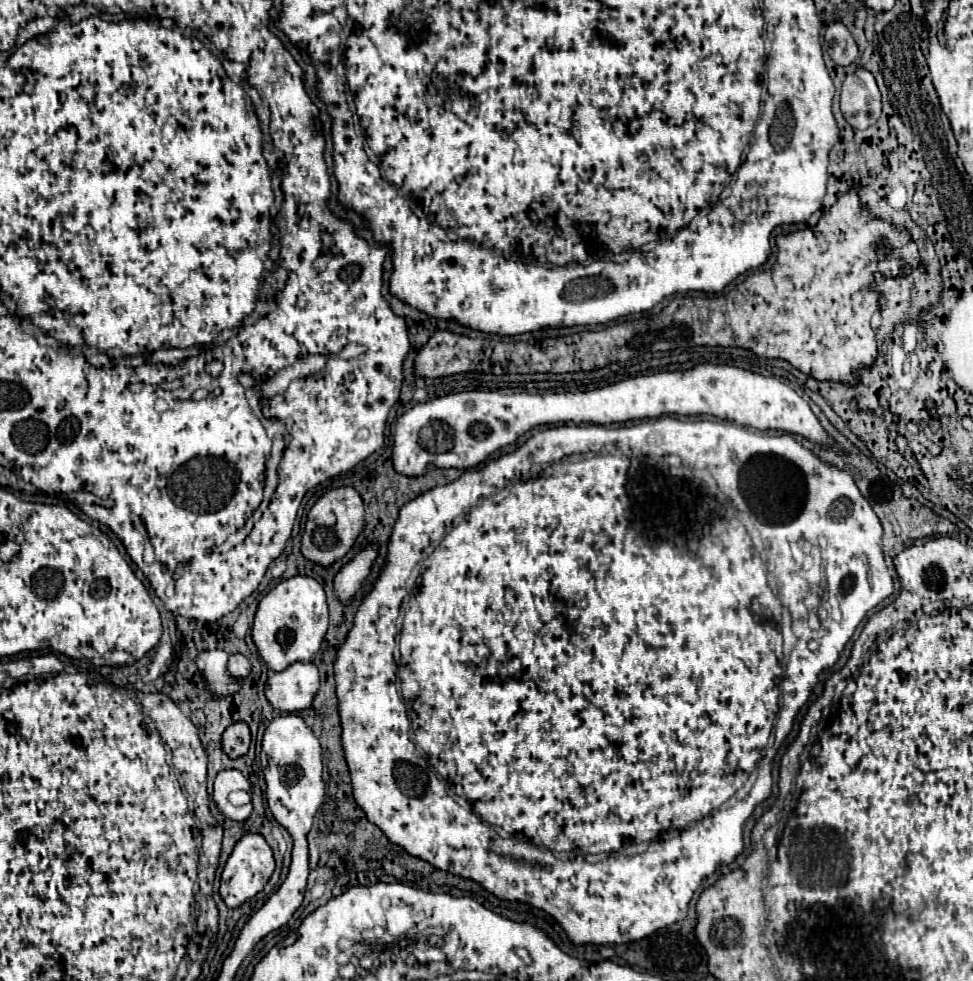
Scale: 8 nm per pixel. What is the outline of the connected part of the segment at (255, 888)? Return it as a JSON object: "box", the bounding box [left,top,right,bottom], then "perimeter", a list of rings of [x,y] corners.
{"box":[220,833,274,907],"perimeter":[[[246,833],[234,847],[232,855],[228,857],[228,863],[222,871],[222,883],[220,883],[220,897],[228,907],[238,907],[244,901],[248,901],[250,897],[254,897],[256,893],[260,893],[264,889],[264,885],[268,883],[270,875],[274,871],[274,857],[272,857],[272,849],[266,843],[266,839],[262,835],[252,835]]]}

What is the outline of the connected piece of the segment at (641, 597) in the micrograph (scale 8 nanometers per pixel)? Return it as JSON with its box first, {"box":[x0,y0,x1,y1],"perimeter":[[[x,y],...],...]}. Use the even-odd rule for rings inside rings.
{"box":[334,417,894,945],"perimeter":[[[658,417],[658,419],[650,419],[650,421],[646,421],[646,423],[638,423],[638,425],[632,425],[632,427],[602,427],[602,425],[574,425],[574,424],[573,424],[573,425],[567,425],[567,424],[563,424],[563,425],[560,425],[560,427],[550,427],[550,429],[542,429],[542,431],[538,431],[538,433],[534,433],[534,435],[532,435],[532,437],[530,437],[530,439],[528,439],[528,441],[526,441],[526,443],[524,443],[524,445],[520,445],[520,447],[518,447],[518,449],[516,449],[516,451],[512,451],[512,453],[506,453],[506,455],[502,455],[502,457],[498,457],[498,459],[492,459],[492,461],[488,461],[488,463],[486,463],[486,465],[484,465],[484,467],[482,467],[482,469],[470,469],[470,483],[486,483],[486,485],[490,485],[490,491],[492,491],[492,487],[494,487],[494,495],[488,495],[488,497],[484,497],[484,499],[482,499],[482,501],[480,501],[480,503],[476,503],[476,505],[474,505],[474,507],[472,507],[472,509],[470,509],[470,505],[468,505],[468,503],[470,503],[470,501],[472,501],[472,499],[478,499],[478,497],[480,497],[480,493],[472,493],[472,491],[470,491],[470,487],[468,487],[468,485],[466,485],[466,483],[468,483],[468,477],[466,477],[466,473],[464,473],[464,475],[462,475],[462,477],[460,477],[460,479],[458,479],[458,481],[452,481],[452,483],[448,483],[448,485],[440,485],[440,487],[434,487],[434,489],[430,489],[430,491],[426,491],[426,493],[422,493],[422,495],[418,495],[418,497],[416,497],[416,499],[412,499],[412,501],[408,501],[408,503],[406,503],[406,505],[404,505],[404,507],[402,507],[402,509],[400,509],[400,515],[398,515],[398,519],[396,519],[396,523],[394,523],[394,529],[392,529],[392,535],[390,535],[390,539],[388,539],[388,555],[386,555],[386,561],[384,561],[384,567],[382,567],[382,571],[380,571],[380,575],[378,575],[378,579],[376,579],[376,581],[374,581],[374,585],[372,585],[372,589],[370,589],[370,591],[368,591],[368,595],[366,595],[366,597],[364,597],[364,599],[362,599],[362,603],[360,603],[360,607],[358,607],[358,611],[356,611],[356,615],[354,615],[354,623],[352,623],[352,629],[350,629],[350,631],[348,631],[348,637],[346,637],[346,641],[344,641],[344,643],[342,643],[342,645],[340,645],[340,649],[338,649],[338,653],[336,653],[336,661],[334,661],[334,679],[336,679],[336,697],[338,697],[338,715],[340,715],[340,725],[342,725],[342,749],[344,749],[344,757],[346,757],[346,763],[348,763],[348,771],[350,771],[350,777],[352,777],[352,789],[354,789],[354,799],[356,799],[356,803],[358,803],[358,807],[360,807],[360,809],[362,809],[362,811],[364,811],[364,813],[366,813],[366,817],[368,817],[368,821],[370,821],[370,823],[376,823],[376,825],[378,825],[378,827],[380,827],[380,829],[382,829],[382,831],[384,831],[384,835],[386,835],[386,837],[388,837],[388,839],[390,839],[390,841],[392,841],[392,843],[396,843],[396,845],[398,845],[398,847],[402,847],[402,849],[404,849],[404,851],[406,851],[406,853],[410,853],[410,855],[414,855],[414,857],[418,857],[418,859],[424,859],[424,861],[428,861],[428,863],[430,863],[430,865],[432,865],[432,867],[436,867],[436,869],[442,869],[442,871],[448,871],[448,873],[452,873],[452,875],[458,875],[458,877],[464,877],[464,879],[472,879],[472,881],[476,881],[476,883],[480,883],[480,885],[482,885],[482,887],[484,887],[484,889],[486,889],[486,891],[488,891],[488,893],[492,893],[492,895],[494,895],[494,897],[498,897],[498,899],[502,899],[502,901],[520,901],[520,903],[526,903],[526,905],[532,905],[532,907],[536,907],[536,909],[542,909],[542,911],[546,911],[546,913],[548,913],[548,915],[550,915],[550,917],[554,917],[554,919],[556,919],[556,921],[558,921],[558,925],[560,925],[560,927],[562,927],[562,929],[564,929],[564,931],[566,931],[566,935],[568,935],[568,939],[570,939],[570,941],[572,941],[572,943],[576,943],[576,945],[582,945],[582,943],[584,943],[584,945],[586,945],[586,943],[594,943],[594,945],[622,945],[622,943],[630,943],[630,941],[640,941],[640,939],[644,939],[644,937],[648,937],[648,935],[652,935],[652,933],[656,933],[656,931],[658,931],[658,929],[664,929],[664,927],[668,927],[668,925],[672,925],[672,923],[676,923],[676,921],[682,921],[682,919],[684,919],[684,917],[686,917],[686,913],[688,913],[688,903],[690,903],[690,899],[692,899],[692,893],[694,893],[694,891],[696,891],[696,889],[698,889],[698,887],[700,887],[700,885],[702,885],[702,883],[704,883],[704,879],[706,879],[706,877],[710,877],[710,875],[714,875],[714,873],[716,873],[716,871],[718,871],[718,869],[720,869],[720,865],[730,865],[730,863],[732,863],[732,861],[734,861],[734,859],[736,859],[736,857],[738,857],[738,855],[740,855],[740,853],[742,853],[742,851],[744,851],[744,839],[742,839],[742,837],[744,837],[744,825],[746,825],[746,821],[748,821],[748,817],[750,817],[750,815],[752,815],[752,813],[754,813],[754,809],[756,809],[756,805],[760,805],[760,803],[762,803],[762,801],[766,801],[766,799],[768,799],[768,797],[770,797],[770,795],[772,795],[772,759],[770,759],[770,757],[768,757],[768,769],[766,769],[766,767],[764,767],[764,769],[762,769],[762,771],[758,771],[758,779],[756,779],[756,783],[754,783],[754,787],[752,787],[752,791],[750,791],[750,795],[748,795],[748,797],[746,797],[746,799],[744,799],[744,801],[738,801],[738,803],[736,803],[736,805],[734,805],[734,807],[732,807],[732,809],[728,809],[728,811],[716,811],[716,809],[720,809],[720,807],[722,807],[722,805],[724,805],[724,803],[726,803],[726,801],[728,801],[728,799],[730,799],[730,797],[734,797],[734,795],[736,795],[736,793],[738,793],[738,791],[740,791],[740,789],[742,789],[742,785],[744,785],[744,783],[746,783],[746,781],[748,781],[748,777],[750,777],[750,775],[752,775],[752,773],[754,773],[754,769],[756,769],[756,765],[758,765],[758,761],[760,761],[760,759],[762,759],[762,753],[764,753],[764,749],[766,749],[766,745],[768,745],[768,737],[770,737],[770,733],[772,733],[772,729],[774,729],[774,719],[776,719],[776,715],[778,715],[778,721],[776,721],[776,723],[775,723],[775,728],[776,728],[776,729],[774,729],[774,734],[775,734],[775,747],[776,747],[776,748],[779,748],[779,747],[780,747],[780,746],[781,746],[781,745],[782,745],[782,744],[783,744],[783,742],[784,742],[784,741],[785,741],[785,739],[786,739],[786,737],[788,737],[788,735],[790,735],[790,731],[792,731],[792,725],[794,725],[794,719],[796,719],[796,715],[798,715],[798,711],[800,711],[800,709],[802,709],[802,707],[804,707],[804,705],[806,705],[806,701],[808,701],[808,697],[810,697],[810,695],[812,695],[812,689],[814,689],[814,687],[816,687],[816,685],[818,685],[818,681],[820,681],[820,673],[822,673],[822,671],[826,671],[826,669],[830,669],[830,667],[834,667],[834,665],[836,665],[836,661],[838,661],[838,659],[840,659],[840,655],[842,655],[842,651],[844,651],[844,647],[846,647],[846,643],[848,643],[848,641],[850,641],[850,637],[852,637],[852,635],[854,635],[854,631],[856,631],[856,627],[858,627],[858,625],[860,625],[860,621],[862,621],[862,619],[864,619],[864,617],[866,617],[866,613],[868,613],[868,611],[872,611],[872,609],[874,609],[874,607],[876,607],[876,605],[878,605],[878,603],[882,603],[882,601],[884,601],[884,599],[886,599],[886,597],[890,597],[890,595],[892,595],[892,593],[894,593],[894,583],[893,583],[893,578],[892,578],[892,576],[891,576],[891,575],[890,575],[890,573],[889,573],[889,572],[888,572],[888,569],[887,569],[887,566],[886,566],[886,563],[884,563],[884,553],[882,553],[882,547],[880,547],[880,543],[882,543],[882,523],[880,523],[880,519],[878,519],[878,517],[876,517],[876,513],[874,513],[874,511],[872,511],[872,507],[870,507],[870,503],[868,503],[868,501],[866,501],[866,499],[864,499],[864,497],[862,497],[862,493],[860,493],[860,491],[858,491],[858,487],[856,487],[856,483],[854,483],[854,479],[852,479],[852,475],[850,475],[850,473],[846,473],[846,471],[842,471],[842,469],[838,469],[838,467],[834,467],[834,465],[828,465],[828,463],[824,463],[824,461],[822,461],[822,459],[820,459],[820,457],[818,457],[818,455],[814,455],[814,453],[812,453],[812,451],[810,451],[810,449],[806,449],[806,447],[804,447],[804,445],[800,445],[800,443],[798,443],[798,439],[796,439],[796,437],[794,437],[794,435],[788,435],[788,433],[782,433],[782,435],[768,435],[768,433],[760,433],[760,431],[752,431],[752,429],[748,429],[748,427],[744,427],[744,425],[738,425],[738,423],[732,423],[732,421],[680,421],[680,419],[674,419],[674,417]],[[730,499],[732,499],[732,503],[734,503],[734,505],[736,505],[736,509],[738,509],[738,511],[744,511],[744,513],[748,513],[748,517],[756,517],[756,529],[758,529],[758,531],[760,531],[760,535],[762,535],[762,541],[768,541],[768,543],[766,543],[766,547],[768,547],[768,549],[766,549],[766,551],[768,551],[768,565],[770,565],[770,571],[772,571],[772,573],[774,573],[774,575],[776,575],[776,589],[778,589],[778,593],[780,593],[780,601],[782,601],[782,605],[784,605],[784,607],[788,607],[788,609],[790,609],[790,613],[792,613],[792,617],[794,617],[794,633],[796,633],[796,637],[798,637],[798,643],[796,643],[796,645],[794,645],[794,649],[792,649],[792,653],[790,653],[790,661],[788,661],[788,665],[786,665],[786,673],[784,673],[784,659],[782,659],[782,657],[776,657],[776,653],[774,653],[774,643],[772,643],[772,631],[776,631],[776,629],[778,629],[778,627],[776,627],[776,625],[778,625],[778,623],[776,623],[776,621],[774,621],[774,611],[782,611],[782,605],[780,605],[780,601],[778,601],[778,597],[776,597],[776,593],[774,593],[774,591],[772,591],[772,585],[770,585],[770,581],[768,581],[768,569],[766,569],[766,563],[764,563],[764,561],[762,561],[762,557],[760,557],[760,555],[758,555],[758,553],[756,553],[756,551],[754,551],[754,545],[752,545],[752,537],[750,537],[750,533],[748,533],[748,531],[746,531],[746,527],[744,527],[744,523],[742,523],[742,521],[740,521],[740,519],[738,519],[738,517],[736,517],[736,509],[734,509],[734,505],[732,505],[732,503],[730,503]],[[808,593],[814,593],[814,595],[818,595],[818,597],[820,597],[820,605],[818,605],[818,607],[816,607],[816,611],[810,611],[810,613],[811,613],[811,612],[813,612],[813,613],[815,613],[815,614],[817,614],[817,616],[818,616],[818,617],[819,617],[819,621],[820,621],[820,630],[822,630],[822,631],[812,631],[812,630],[811,630],[811,631],[810,631],[810,629],[808,629],[808,625],[806,625],[806,621],[808,621],[808,611],[806,611],[806,607],[804,607],[804,599],[806,599],[806,595],[808,595]],[[401,605],[402,605],[402,611],[404,611],[404,613],[406,613],[406,619],[404,619],[404,617],[402,617],[402,629],[400,629],[400,643],[398,643],[398,649],[400,649],[400,663],[398,663],[398,665],[397,665],[397,663],[394,663],[394,649],[396,649],[396,648],[397,648],[397,637],[398,637],[398,634],[399,634],[399,632],[398,632],[398,630],[397,630],[397,628],[396,628],[396,619],[398,619],[398,618],[399,618],[399,616],[400,616],[400,615],[401,615]],[[460,611],[462,611],[462,617],[466,617],[466,621],[470,621],[470,625],[466,625],[466,629],[464,629],[464,625],[454,625],[454,623],[452,623],[452,621],[454,621],[454,617],[458,617],[458,615],[460,615]],[[662,833],[682,833],[682,835],[678,835],[678,837],[674,837],[674,839],[660,839],[660,841],[658,841],[658,837],[662,837]],[[622,841],[654,841],[654,843],[650,843],[650,847],[648,847],[648,851],[646,851],[646,853],[640,853],[640,855],[634,855],[634,857],[622,857],[622,855],[610,855],[610,853],[618,853],[618,849],[620,849],[620,847],[622,847]],[[578,853],[580,853],[580,855],[598,855],[598,853],[608,853],[608,857],[606,857],[606,859],[604,859],[604,861],[598,861],[598,863],[590,863],[590,861],[588,861],[588,857],[576,857],[576,855],[578,855]]]}

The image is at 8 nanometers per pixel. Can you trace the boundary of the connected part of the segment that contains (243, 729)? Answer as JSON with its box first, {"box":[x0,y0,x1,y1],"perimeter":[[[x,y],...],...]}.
{"box":[222,721,250,759],"perimeter":[[[244,721],[232,723],[222,735],[222,749],[224,749],[224,753],[230,759],[236,759],[236,757],[246,755],[248,747],[250,747],[250,729],[248,729],[248,725]]]}

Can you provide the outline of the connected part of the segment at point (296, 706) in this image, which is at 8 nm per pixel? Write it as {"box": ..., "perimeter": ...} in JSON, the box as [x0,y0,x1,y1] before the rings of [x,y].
{"box":[266,663,320,711],"perimeter":[[[294,663],[280,673],[272,673],[266,683],[266,699],[278,711],[302,711],[310,707],[320,687],[314,663]]]}

